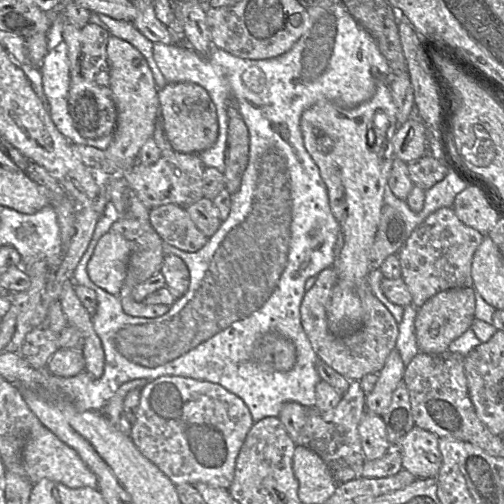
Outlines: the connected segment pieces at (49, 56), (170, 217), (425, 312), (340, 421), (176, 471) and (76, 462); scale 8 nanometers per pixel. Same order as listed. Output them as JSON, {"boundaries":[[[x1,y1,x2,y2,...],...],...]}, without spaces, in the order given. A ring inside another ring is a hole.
{"boundaries":[[[62,41,56,48,47,52,40,70,48,110,60,133,73,145,88,145,105,151,113,140,113,134,99,139,86,139,74,127,68,110,70,69,66,42]],[[168,204,151,209,149,220,165,243,184,252,197,252,208,242,185,208,177,205]],[[453,288,441,291,428,299,417,310,415,332,420,352,442,356,447,354,452,341,460,337,475,319,476,296,474,288]],[[351,381,348,391,340,403,332,410,320,412,317,408,307,408,306,423,295,444,314,451,326,463,337,484,343,484,360,477,365,459,358,427,366,410,366,394,359,381]],[[161,377,140,391,137,419,130,438,140,453,156,465,175,485,202,482,212,487,230,487,236,459,254,422,245,403,222,386,185,377]],[[44,426,33,429,31,437,24,446,22,460,26,477,33,485,42,479,49,479,71,489,98,487,96,475,85,465,77,452]]]}

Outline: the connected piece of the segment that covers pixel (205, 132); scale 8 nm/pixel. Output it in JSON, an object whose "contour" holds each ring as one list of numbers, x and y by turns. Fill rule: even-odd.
{"contour":[[190,82,167,83,158,90,158,98,164,134,173,151,200,154,216,142,218,137,216,108,203,87]]}

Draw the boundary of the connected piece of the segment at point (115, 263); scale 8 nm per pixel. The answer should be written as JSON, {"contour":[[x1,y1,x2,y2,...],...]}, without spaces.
{"contour":[[107,232,100,238,88,264,90,280,105,292,119,297,129,257,129,242,116,232]]}

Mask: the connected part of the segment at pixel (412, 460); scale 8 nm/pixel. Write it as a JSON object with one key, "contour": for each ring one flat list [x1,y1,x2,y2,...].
{"contour":[[415,425,395,447,402,454,403,469,417,479,436,478,442,465,438,440,434,433]]}

